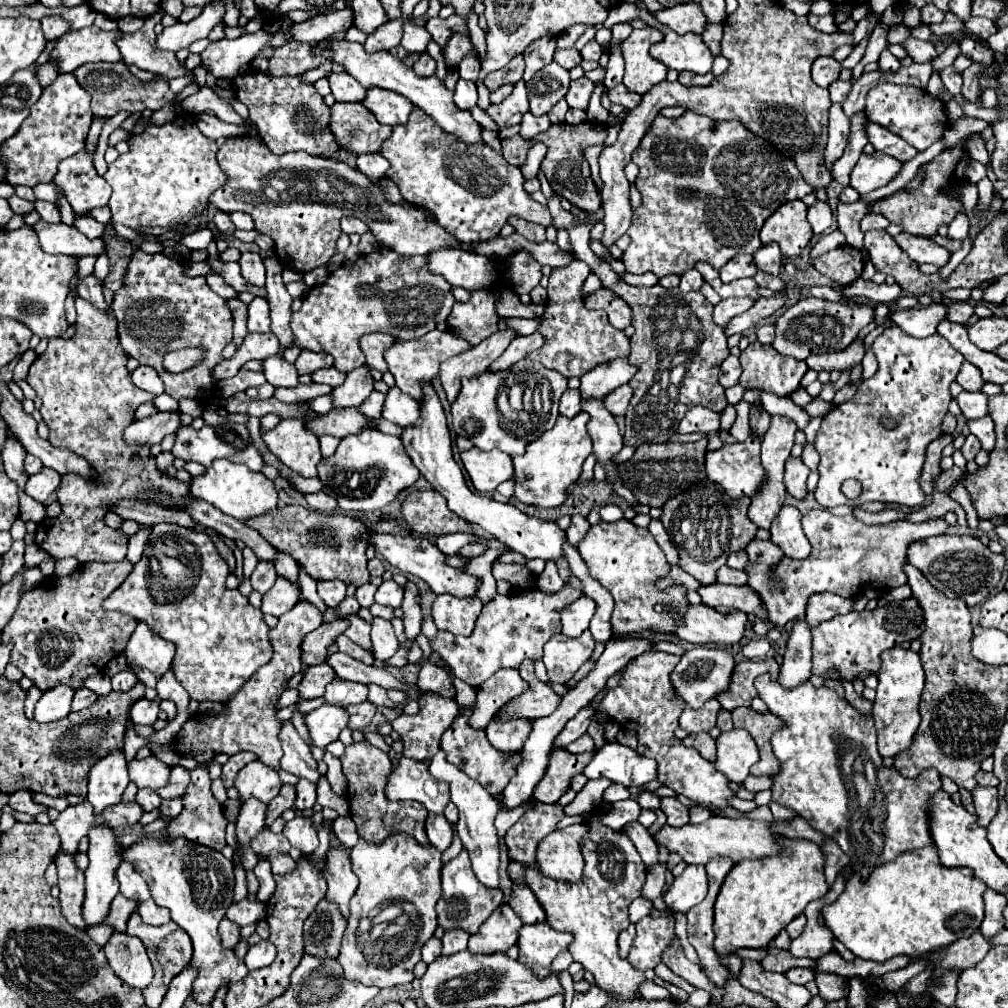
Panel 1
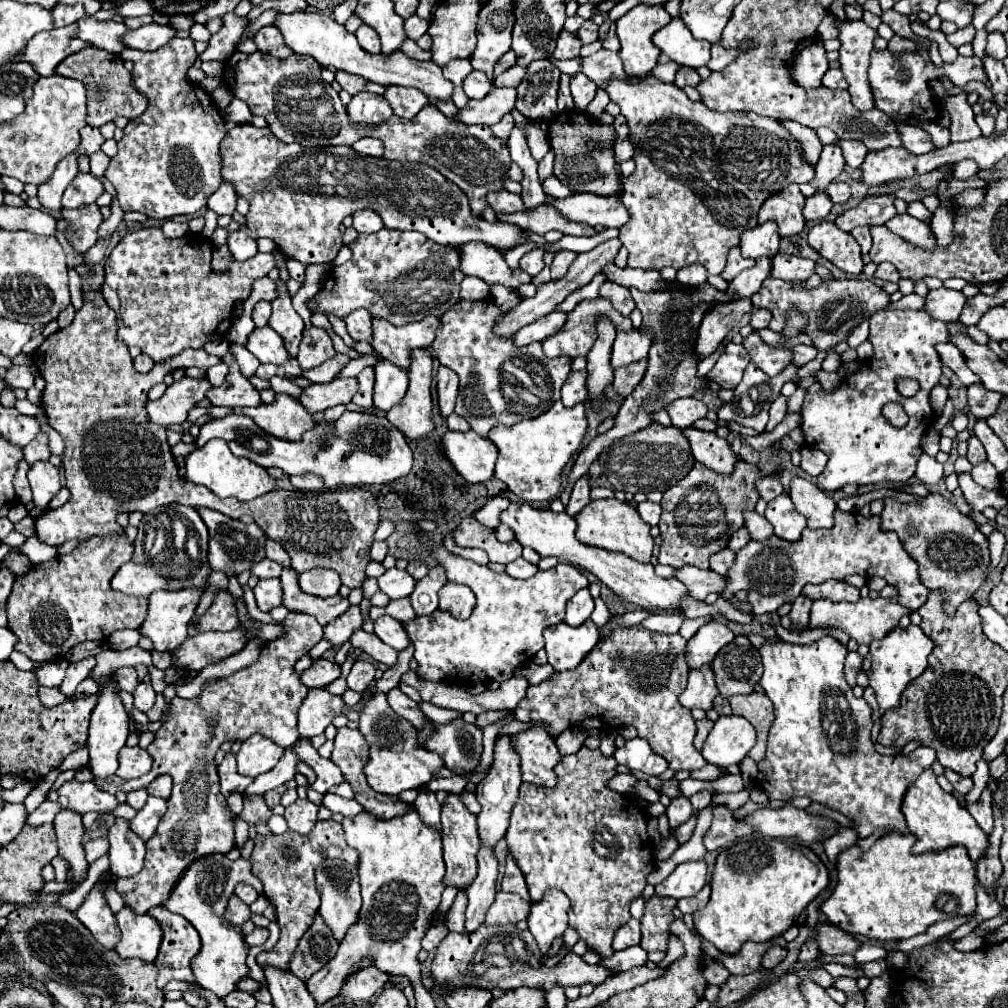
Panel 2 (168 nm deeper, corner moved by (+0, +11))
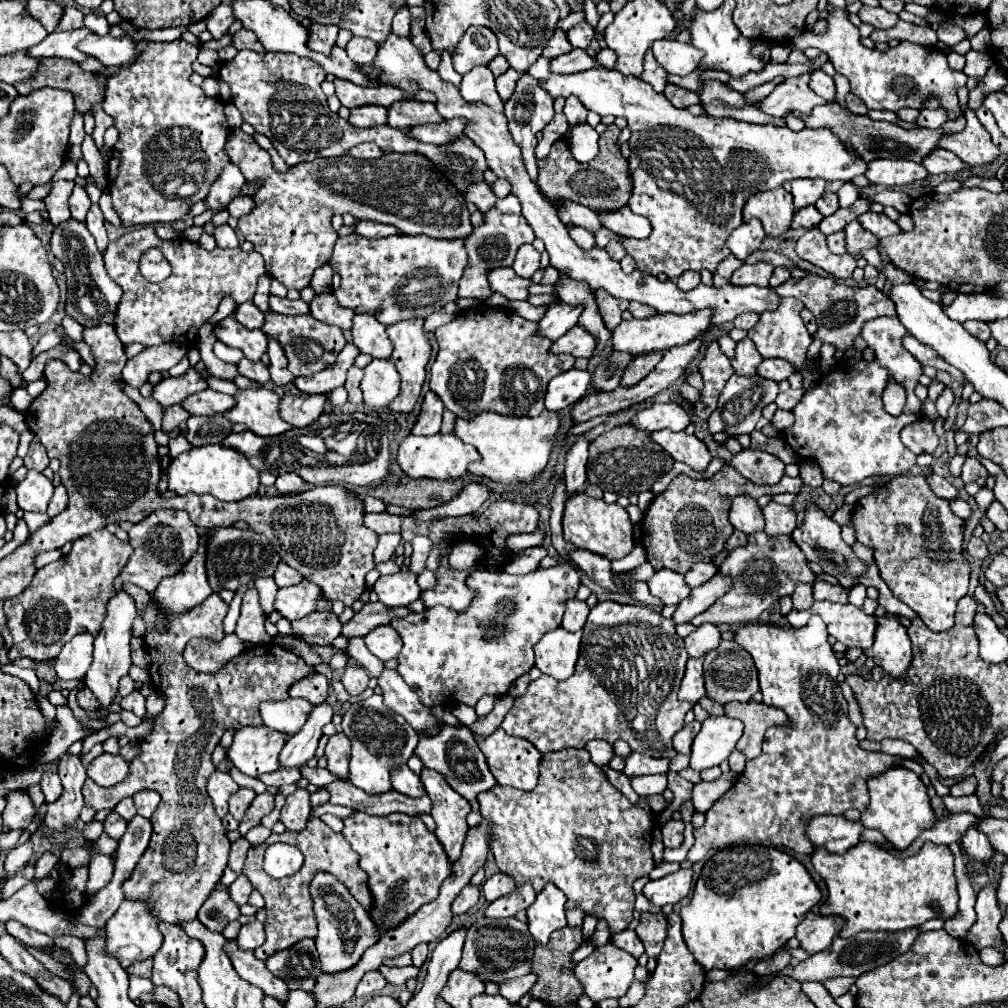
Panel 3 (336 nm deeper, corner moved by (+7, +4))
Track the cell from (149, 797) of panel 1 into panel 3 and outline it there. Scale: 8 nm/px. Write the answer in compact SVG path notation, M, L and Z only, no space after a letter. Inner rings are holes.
M124 798L116 808L114 808L124 820L132 820L136 816L136 808L134 808L134 800L132 798Z

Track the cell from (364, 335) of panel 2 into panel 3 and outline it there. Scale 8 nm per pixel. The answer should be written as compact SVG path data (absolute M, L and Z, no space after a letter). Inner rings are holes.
M324 292L324 294L314 296L314 300L310 302L310 314L324 324L336 324L348 330L352 326L354 312L350 308L340 306L332 292Z

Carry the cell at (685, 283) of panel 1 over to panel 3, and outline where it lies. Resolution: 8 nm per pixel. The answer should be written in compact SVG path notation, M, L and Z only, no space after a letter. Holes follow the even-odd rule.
M684 272L678 280L676 280L676 284L678 284L678 288L680 290L684 290L684 292L688 292L688 290L692 290L692 288L696 288L698 284L700 284L700 274L698 272Z

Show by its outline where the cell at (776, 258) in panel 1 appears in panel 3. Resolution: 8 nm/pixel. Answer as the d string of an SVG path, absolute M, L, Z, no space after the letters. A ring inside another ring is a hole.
M752 218L750 222L742 222L742 224L728 236L726 246L730 248L730 252L732 252L736 258L744 260L744 258L750 256L754 250L760 248L764 236L766 236L766 232L762 230L762 224L760 224L756 218Z

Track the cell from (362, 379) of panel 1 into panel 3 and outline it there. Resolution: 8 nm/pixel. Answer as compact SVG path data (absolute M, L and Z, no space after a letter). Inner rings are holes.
M298 394L298 396L284 396L280 400L280 418L284 422L288 422L292 428L304 428L308 424L312 424L322 412L324 412L324 404L326 404L326 396L324 394L316 394L316 396L306 396L306 394Z

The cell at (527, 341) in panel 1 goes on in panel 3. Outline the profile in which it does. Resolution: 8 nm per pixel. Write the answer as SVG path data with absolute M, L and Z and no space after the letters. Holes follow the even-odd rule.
M556 302L548 308L546 316L540 320L540 336L546 336L550 340L558 340L564 336L572 326L578 324L578 318L582 314L584 306L572 306L566 302Z

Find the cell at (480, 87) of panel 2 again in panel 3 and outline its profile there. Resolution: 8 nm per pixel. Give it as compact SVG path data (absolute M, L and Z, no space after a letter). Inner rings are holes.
M476 66L468 74L464 74L460 94L466 102L484 102L492 110L504 110L504 102L494 88L494 74L488 66Z

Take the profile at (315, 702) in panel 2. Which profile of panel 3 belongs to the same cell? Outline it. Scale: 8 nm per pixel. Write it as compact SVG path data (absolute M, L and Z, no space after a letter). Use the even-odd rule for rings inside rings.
M288 698L282 702L260 704L262 722L272 730L282 730L290 736L296 734L304 726L310 710L312 710L312 704L304 698Z

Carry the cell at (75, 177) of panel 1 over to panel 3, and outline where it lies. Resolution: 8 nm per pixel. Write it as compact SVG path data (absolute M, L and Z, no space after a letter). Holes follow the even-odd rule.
M74 186L72 196L70 196L70 214L72 214L72 218L78 220L78 222L84 222L90 204L92 202L90 202L86 190L82 186Z

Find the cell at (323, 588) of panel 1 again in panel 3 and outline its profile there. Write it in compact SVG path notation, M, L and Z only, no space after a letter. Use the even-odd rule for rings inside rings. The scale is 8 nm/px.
M302 580L300 584L290 588L280 588L274 600L274 610L280 612L286 620L304 618L310 612L314 612L320 592L322 590L314 582L308 582L308 580Z

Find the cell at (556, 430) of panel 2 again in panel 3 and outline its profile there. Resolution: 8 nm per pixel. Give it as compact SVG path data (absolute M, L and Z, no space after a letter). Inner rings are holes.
M484 410L484 414L476 414L468 420L456 418L454 434L480 452L480 462L468 466L472 474L488 476L508 486L518 486L520 482L532 482L532 478L544 470L554 446L554 434L558 432L558 426L558 414L548 410L534 418L504 416L492 410Z

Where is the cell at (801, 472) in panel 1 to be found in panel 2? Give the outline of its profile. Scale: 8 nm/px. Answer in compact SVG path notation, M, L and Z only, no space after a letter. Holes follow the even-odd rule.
M793 477L789 497L793 499L795 509L807 519L809 527L833 527L833 511L837 505L815 483L809 483L803 477Z

